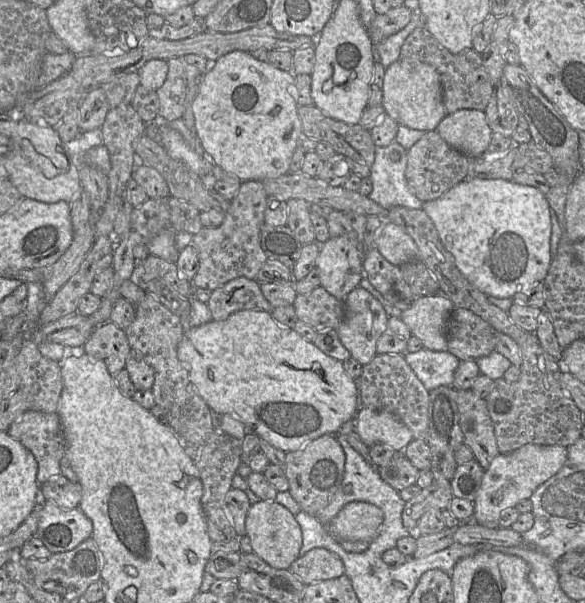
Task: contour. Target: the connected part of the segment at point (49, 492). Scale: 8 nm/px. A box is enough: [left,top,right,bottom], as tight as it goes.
[39,474,82,509]

